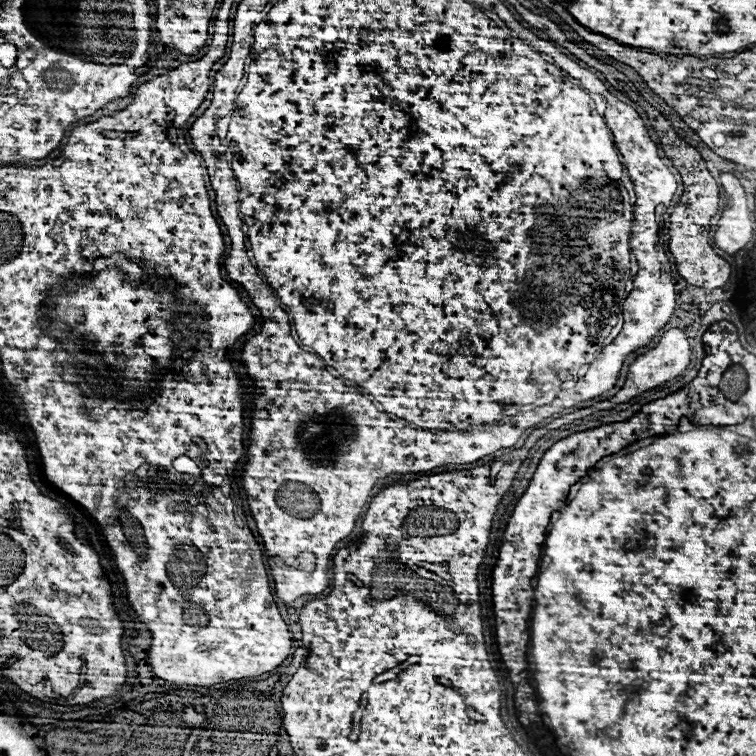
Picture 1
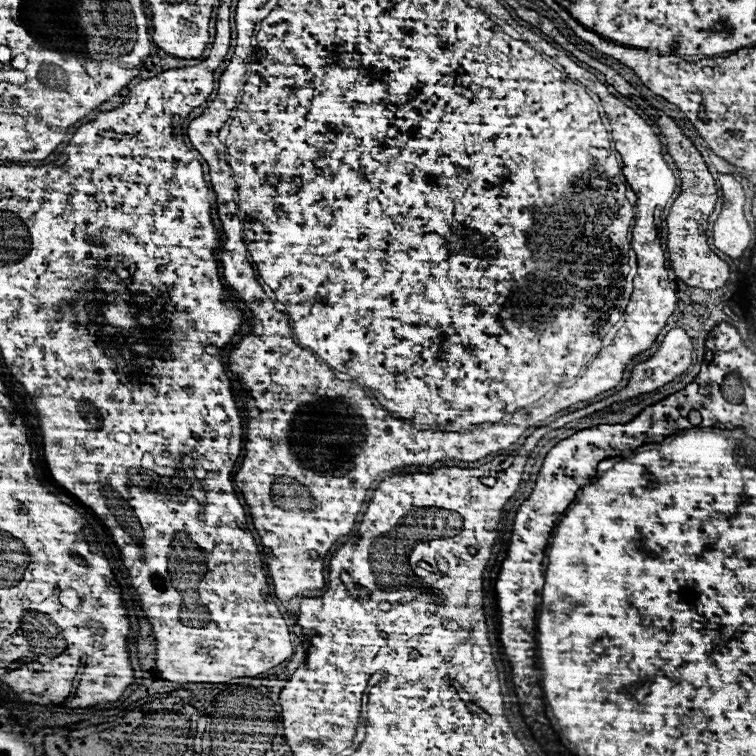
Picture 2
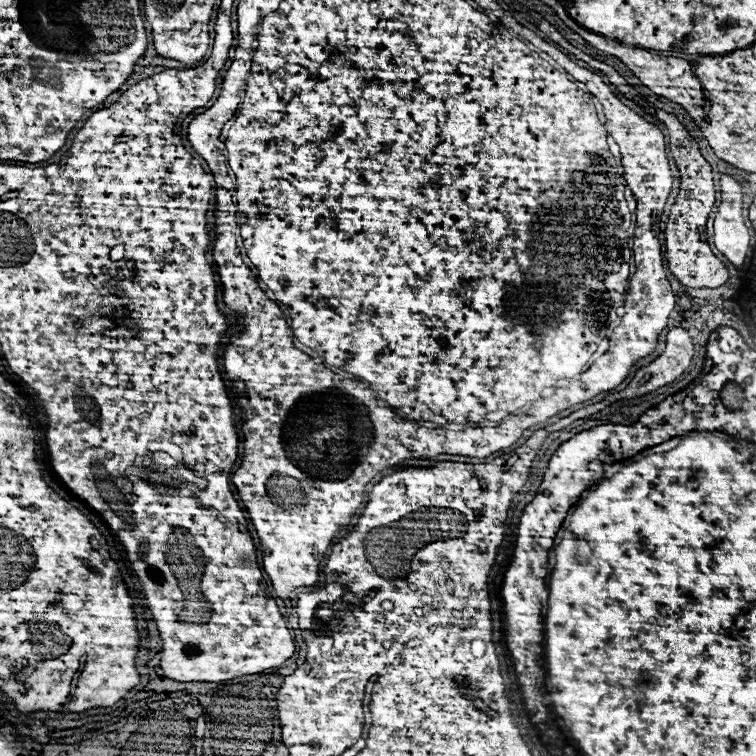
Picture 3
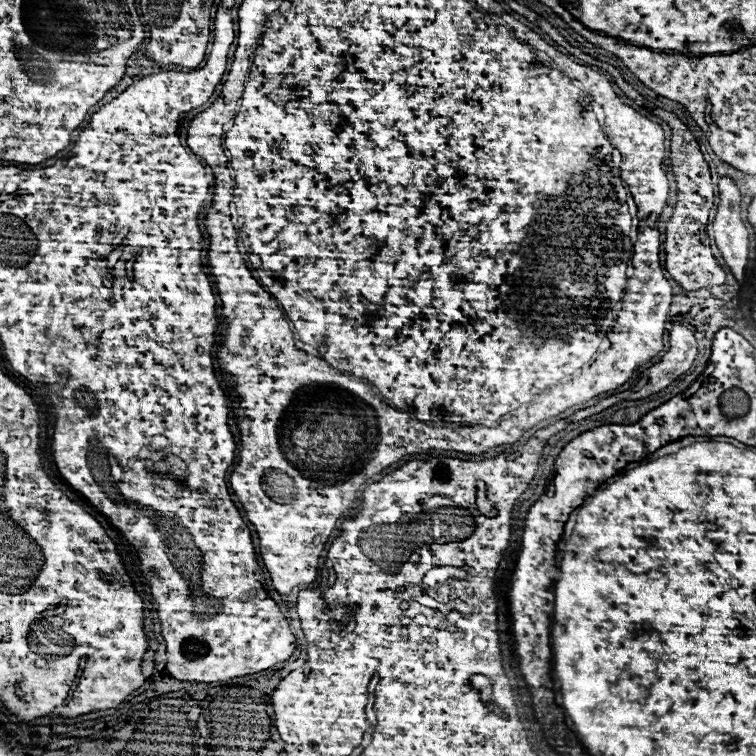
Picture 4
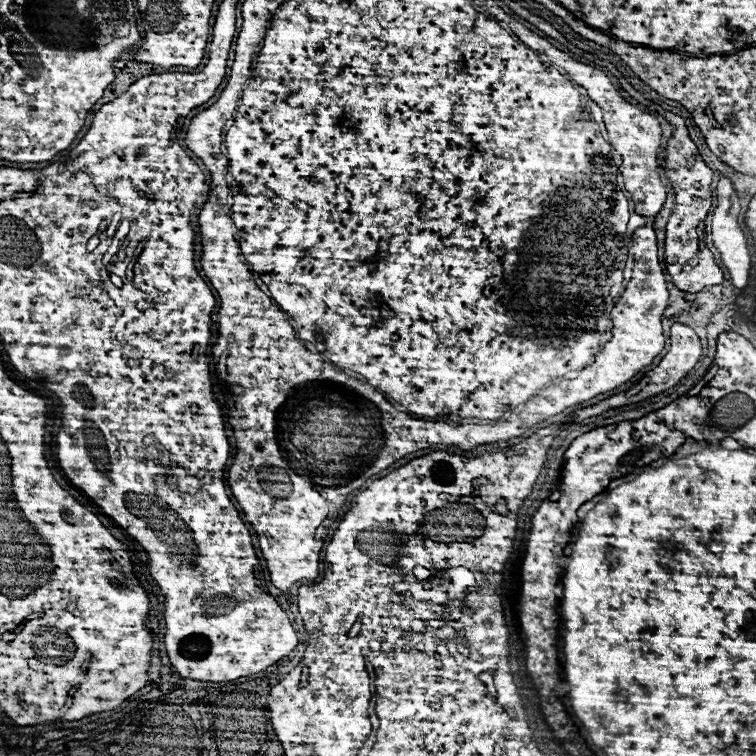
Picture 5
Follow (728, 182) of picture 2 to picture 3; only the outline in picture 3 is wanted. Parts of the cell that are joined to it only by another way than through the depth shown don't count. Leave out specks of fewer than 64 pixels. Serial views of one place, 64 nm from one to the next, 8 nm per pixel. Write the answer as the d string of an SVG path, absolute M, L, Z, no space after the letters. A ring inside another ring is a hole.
M722 176L715 191L720 199L714 218L714 244L740 270L750 244L750 232L742 218L742 190L732 176Z

